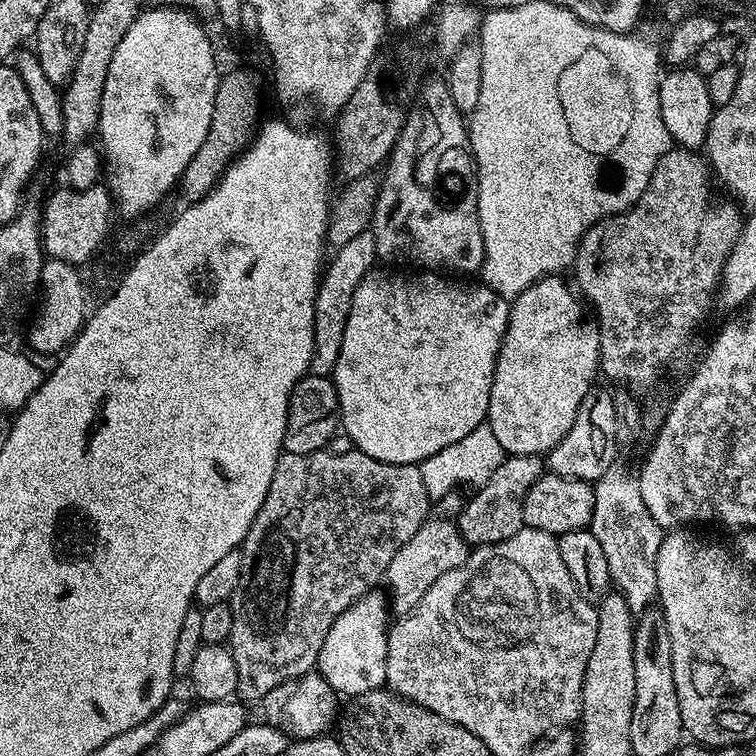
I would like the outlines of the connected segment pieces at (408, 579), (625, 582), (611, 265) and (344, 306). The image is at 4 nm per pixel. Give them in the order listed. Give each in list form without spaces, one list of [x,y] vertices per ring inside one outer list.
[[[453,494],[443,496],[435,505],[434,511],[428,515],[418,526],[418,531],[414,533],[414,538],[390,558],[390,566],[384,572],[386,595],[390,601],[390,612],[393,617],[408,616],[422,602],[422,594],[446,574],[446,570],[454,570],[454,566],[462,566],[466,562],[470,551],[470,545],[464,541],[464,536],[460,532],[457,520],[462,509],[462,500],[459,495]]]
[[[622,464],[612,465],[600,480],[595,481],[594,487],[594,514],[591,516],[588,530],[594,534],[601,543],[602,550],[605,551],[613,585],[620,595],[626,598],[627,604],[634,612],[641,612],[649,607],[657,597],[657,554],[661,549],[664,530],[654,521],[653,515],[650,514],[641,498],[639,477]]]
[[[673,146],[668,149],[658,162],[654,174],[650,178],[650,186],[642,190],[642,198],[634,202],[632,208],[627,208],[624,212],[619,212],[617,216],[608,216],[604,220],[598,221],[590,231],[588,231],[576,249],[576,258],[574,261],[574,273],[576,272],[575,287],[579,295],[590,305],[594,313],[596,327],[600,329],[600,367],[599,371],[604,372],[612,380],[625,380],[629,384],[629,389],[648,388],[664,372],[664,367],[687,346],[692,340],[692,335],[696,332],[696,327],[703,322],[711,310],[714,308],[714,293],[720,286],[720,275],[724,269],[726,258],[740,237],[742,227],[742,212],[735,203],[732,204],[715,204],[712,201],[712,180],[714,182],[714,173],[705,157],[699,151],[691,148],[682,148]]]
[[[371,230],[350,238],[331,253],[323,269],[314,302],[314,354],[310,358],[309,373],[313,376],[331,377],[338,362],[338,350],[342,350],[342,334],[346,334],[346,318],[350,318],[350,302],[354,302],[354,290],[367,272],[377,263],[376,239]]]

